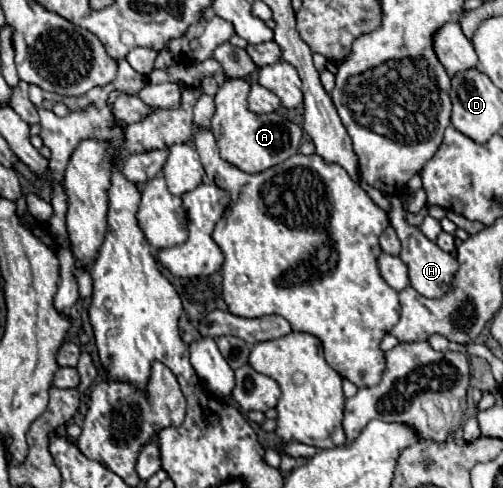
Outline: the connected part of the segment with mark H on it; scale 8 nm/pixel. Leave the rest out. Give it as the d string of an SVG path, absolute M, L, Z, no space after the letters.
M394 195L394 197L390 199L388 217L390 217L390 225L396 229L396 235L398 235L400 243L402 243L400 259L402 259L402 261L406 263L406 267L408 267L410 285L412 285L420 295L424 295L424 297L428 297L428 299L438 299L438 297L446 295L446 291L450 291L450 283L452 283L452 279L454 279L454 275L456 275L456 271L458 271L458 261L456 261L450 253L442 251L434 241L426 239L424 233L422 233L418 227L414 227L414 225L410 225L410 223L406 221L406 209L404 209L404 199L402 199L402 197Z

